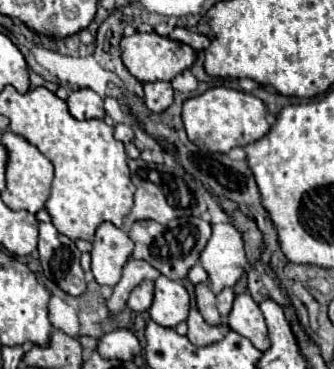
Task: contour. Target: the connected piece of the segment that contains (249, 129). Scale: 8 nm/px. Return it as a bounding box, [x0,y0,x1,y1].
[183,88,267,152]

